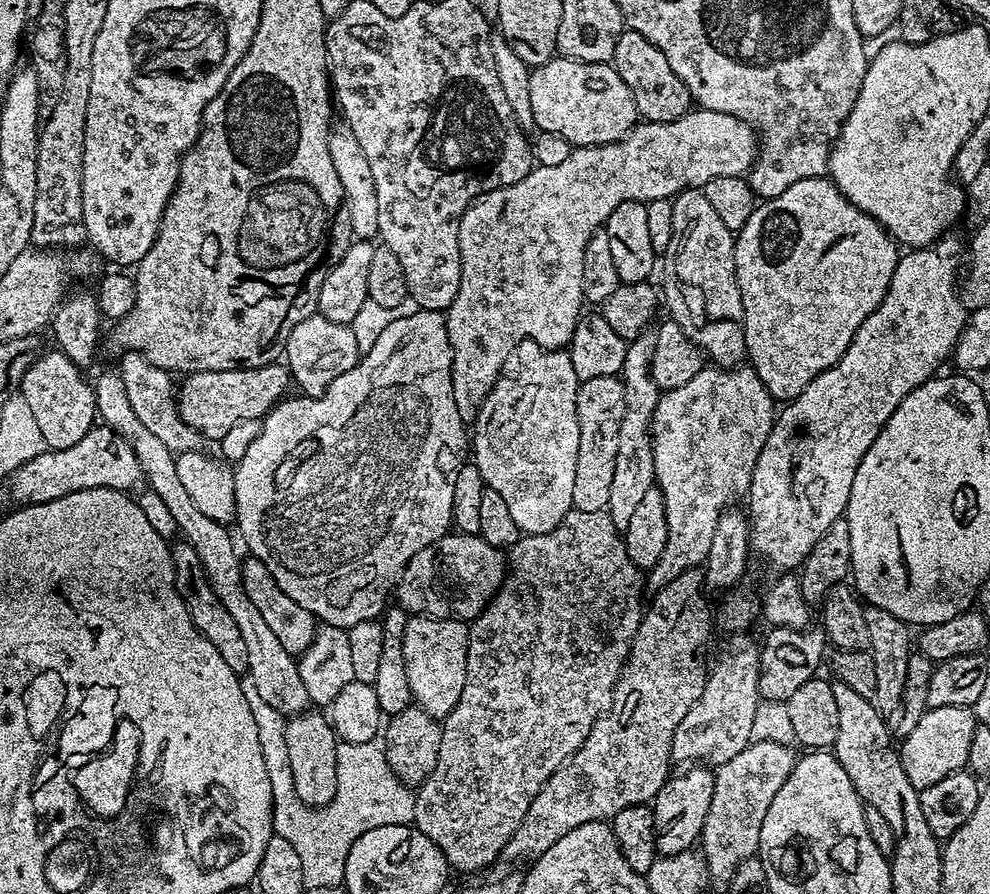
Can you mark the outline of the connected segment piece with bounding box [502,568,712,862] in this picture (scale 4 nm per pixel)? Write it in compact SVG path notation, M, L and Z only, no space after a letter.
M700 568L686 570L666 587L655 589L653 596L656 597L649 604L647 601L643 609L640 625L632 639L632 648L628 652L628 661L624 663L620 680L612 691L611 706L596 719L590 734L586 734L586 742L582 742L578 751L548 779L542 790L538 790L538 798L534 798L534 802L530 802L530 810L526 810L526 818L518 822L518 830L514 830L514 834L510 834L510 842L506 842L502 853L505 861L536 860L546 854L558 838L570 834L570 830L578 830L578 826L587 824L610 822L618 810L648 804L656 797L658 790L662 790L670 775L668 767L674 764L674 732L690 711L690 706L702 698L708 681L706 664L704 668L704 647L712 636L712 612L708 609L704 592L706 585Z

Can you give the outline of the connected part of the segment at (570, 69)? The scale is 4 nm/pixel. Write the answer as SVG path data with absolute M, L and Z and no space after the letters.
M563 58L547 60L545 64L530 71L530 106L534 110L534 122L539 131L562 134L562 138L566 138L566 142L570 142L573 148L617 144L638 123L630 86L626 86L626 82L618 78L611 63L591 64Z

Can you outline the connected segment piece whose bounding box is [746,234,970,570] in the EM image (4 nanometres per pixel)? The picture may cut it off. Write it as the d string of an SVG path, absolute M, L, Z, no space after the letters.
M945 234L935 244L929 244L927 248L913 248L901 255L882 302L876 307L874 314L870 314L870 318L866 318L866 322L862 322L862 326L858 326L850 346L846 346L846 354L842 354L842 358L834 366L830 366L822 374L818 374L818 378L814 378L814 382L810 382L810 386L806 386L806 390L802 390L802 394L798 394L798 398L787 401L779 409L770 434L766 438L766 446L762 446L762 454L754 466L752 484L748 488L746 497L746 511L750 521L750 538L752 539L751 551L753 553L761 552L766 563L780 568L776 570L799 569L800 565L804 563L804 559L810 554L810 550L814 550L814 542L818 542L818 538L822 538L822 534L826 530L830 530L830 522L841 519L847 513L850 486L854 486L854 474L858 474L858 466L862 462L866 450L870 450L870 446L874 446L874 438L878 438L878 434L882 430L882 426L886 426L890 414L894 414L894 410L898 410L902 398L906 398L906 394L910 394L910 390L914 390L922 382L933 379L943 369L940 367L943 366L944 360L946 364L956 349L956 343L966 326L970 312L964 307L958 287L958 277L962 272L962 248L960 252L960 240L952 235Z

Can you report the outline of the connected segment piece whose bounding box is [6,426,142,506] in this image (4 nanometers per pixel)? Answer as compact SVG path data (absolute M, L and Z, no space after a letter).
M93 426L75 446L66 450L46 450L34 458L25 460L18 465L11 475L7 477L8 496L13 500L13 505L27 506L29 504L41 504L50 502L54 498L62 498L66 494L74 494L78 490L90 490L91 488L109 488L110 490L132 490L136 483L141 483L142 473L140 463L126 438L122 438L113 428L107 426Z

